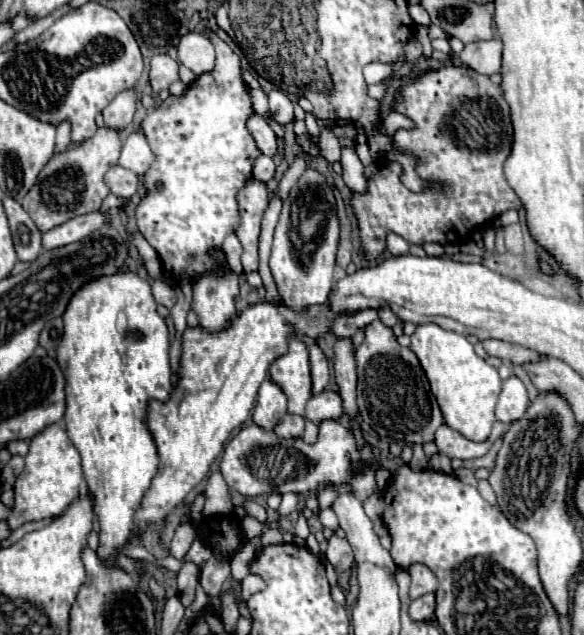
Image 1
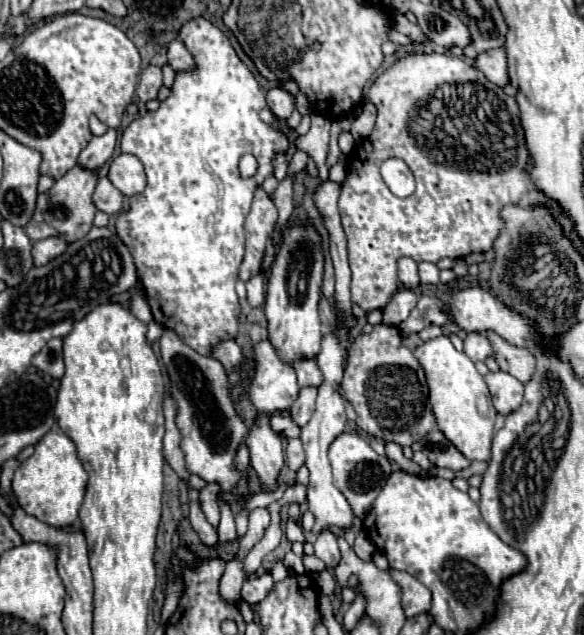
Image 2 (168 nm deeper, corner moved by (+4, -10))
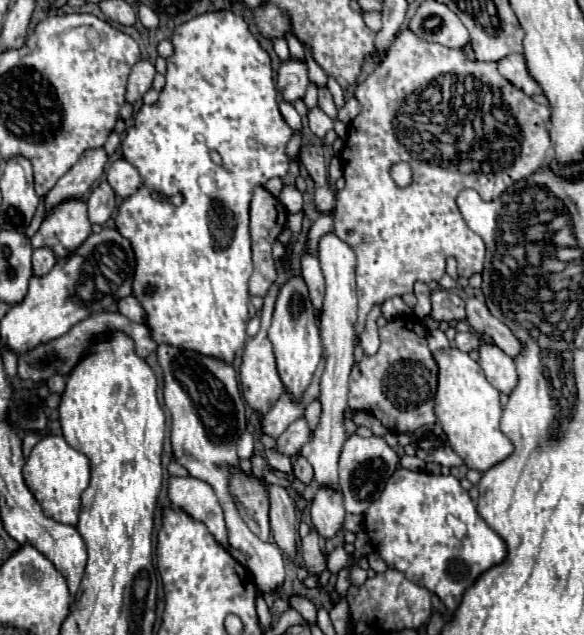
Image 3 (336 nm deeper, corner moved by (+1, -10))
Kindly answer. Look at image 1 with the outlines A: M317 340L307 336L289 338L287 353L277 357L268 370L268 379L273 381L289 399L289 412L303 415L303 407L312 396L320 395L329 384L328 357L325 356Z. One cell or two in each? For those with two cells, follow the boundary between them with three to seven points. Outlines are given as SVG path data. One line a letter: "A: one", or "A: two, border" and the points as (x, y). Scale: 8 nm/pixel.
A: two, border (298, 337), (304, 342), (307, 349), (310, 369), (310, 393), (312, 395)

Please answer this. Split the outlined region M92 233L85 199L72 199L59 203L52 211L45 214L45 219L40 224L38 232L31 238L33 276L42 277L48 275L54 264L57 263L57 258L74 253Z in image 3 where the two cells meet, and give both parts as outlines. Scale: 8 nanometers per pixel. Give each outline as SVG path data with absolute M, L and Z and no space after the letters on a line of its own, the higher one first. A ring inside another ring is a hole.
M72 199L45 214L31 244L33 249L50 248L54 256L62 258L74 253L92 233L85 199Z
M39 247L39 249L33 249L31 262L33 276L42 277L48 275L53 269L54 264L57 263L57 256L54 256L50 248Z

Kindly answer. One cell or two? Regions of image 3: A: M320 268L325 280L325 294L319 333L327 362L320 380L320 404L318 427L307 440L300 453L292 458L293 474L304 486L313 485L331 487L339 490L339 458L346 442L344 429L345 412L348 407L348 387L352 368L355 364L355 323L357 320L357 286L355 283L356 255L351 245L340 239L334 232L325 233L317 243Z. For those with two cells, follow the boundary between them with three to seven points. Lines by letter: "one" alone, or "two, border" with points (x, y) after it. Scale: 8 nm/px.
A: two, border (299, 454), (310, 464), (315, 482)

